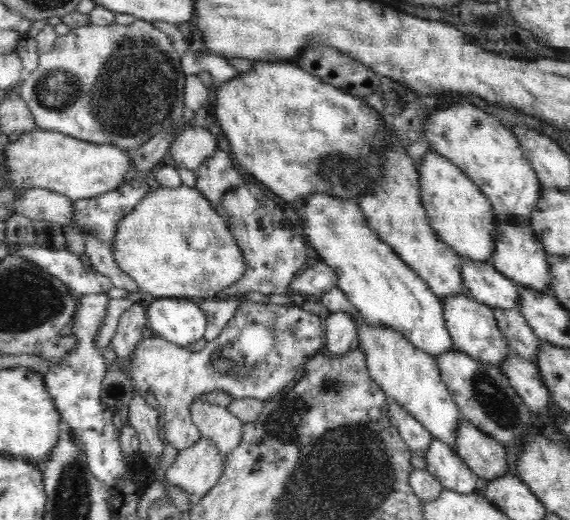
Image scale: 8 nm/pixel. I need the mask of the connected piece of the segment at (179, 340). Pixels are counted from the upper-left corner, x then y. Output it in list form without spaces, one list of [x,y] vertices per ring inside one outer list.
[[[150,298],[146,301],[146,316],[154,334],[181,347],[205,335],[206,315],[192,298]]]

